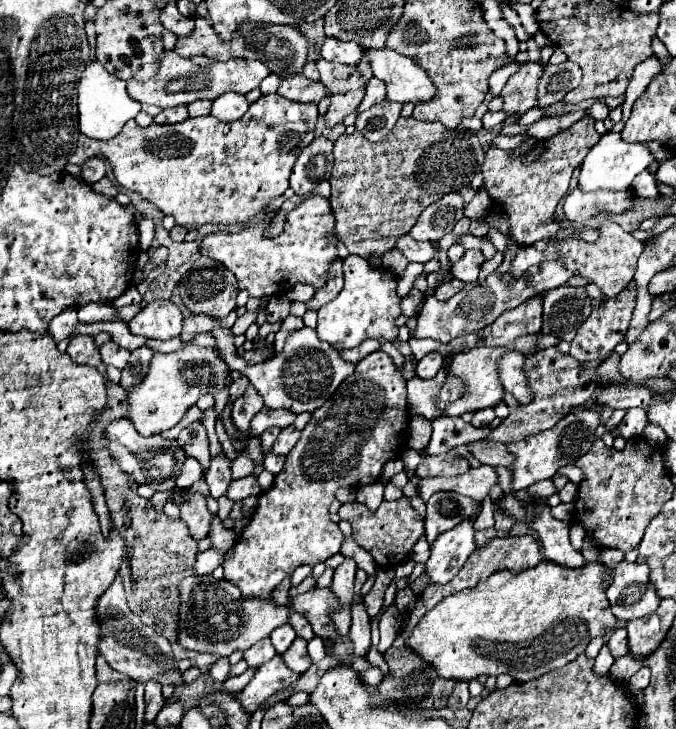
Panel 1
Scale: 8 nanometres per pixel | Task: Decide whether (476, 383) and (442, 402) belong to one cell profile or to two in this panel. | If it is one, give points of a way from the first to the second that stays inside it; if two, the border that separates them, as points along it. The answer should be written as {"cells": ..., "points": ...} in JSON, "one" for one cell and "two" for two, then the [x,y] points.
{"cells":"two","points":[[446,415],[446,409],[466,395],[466,383],[462,377],[448,373]]}

